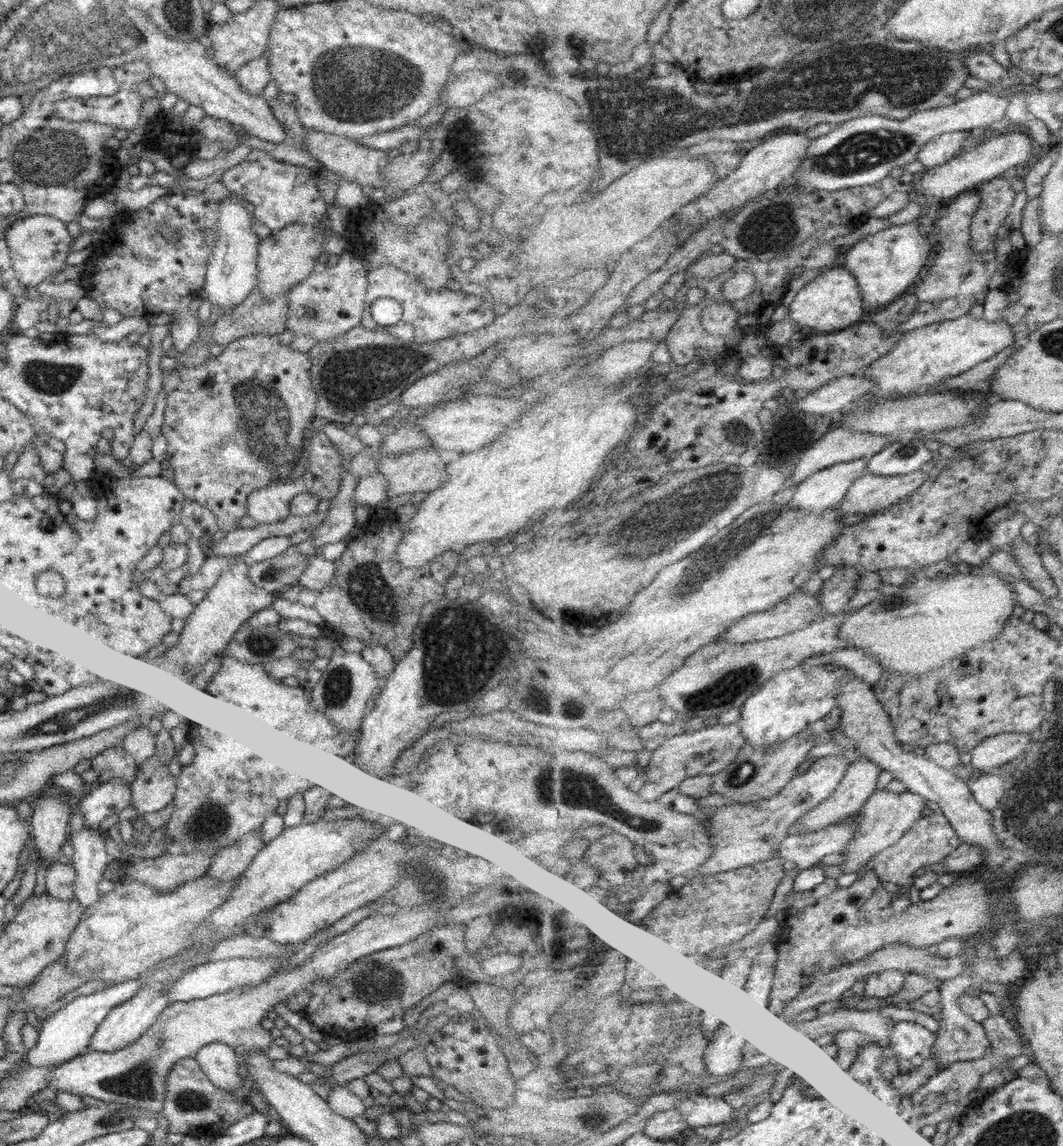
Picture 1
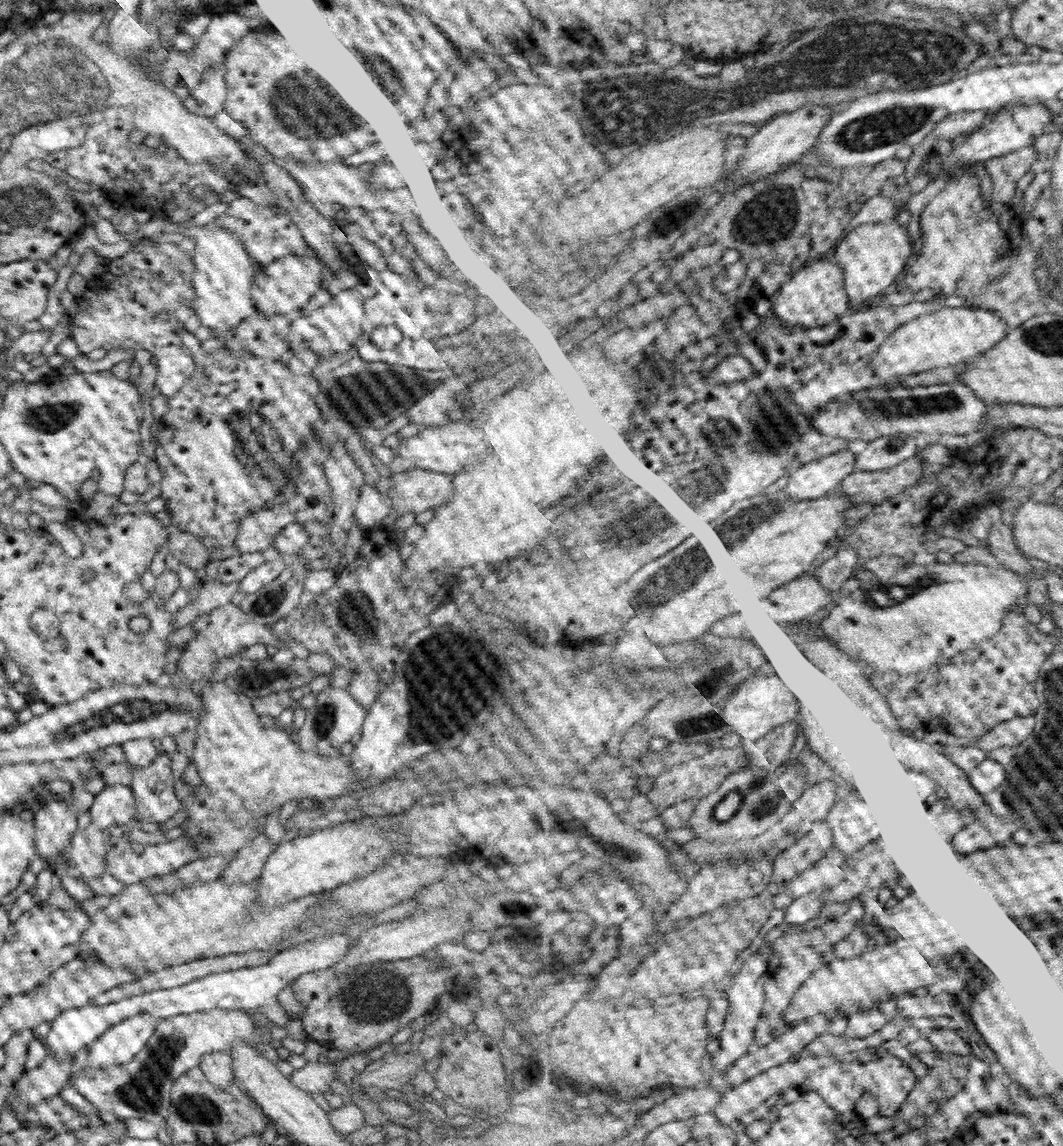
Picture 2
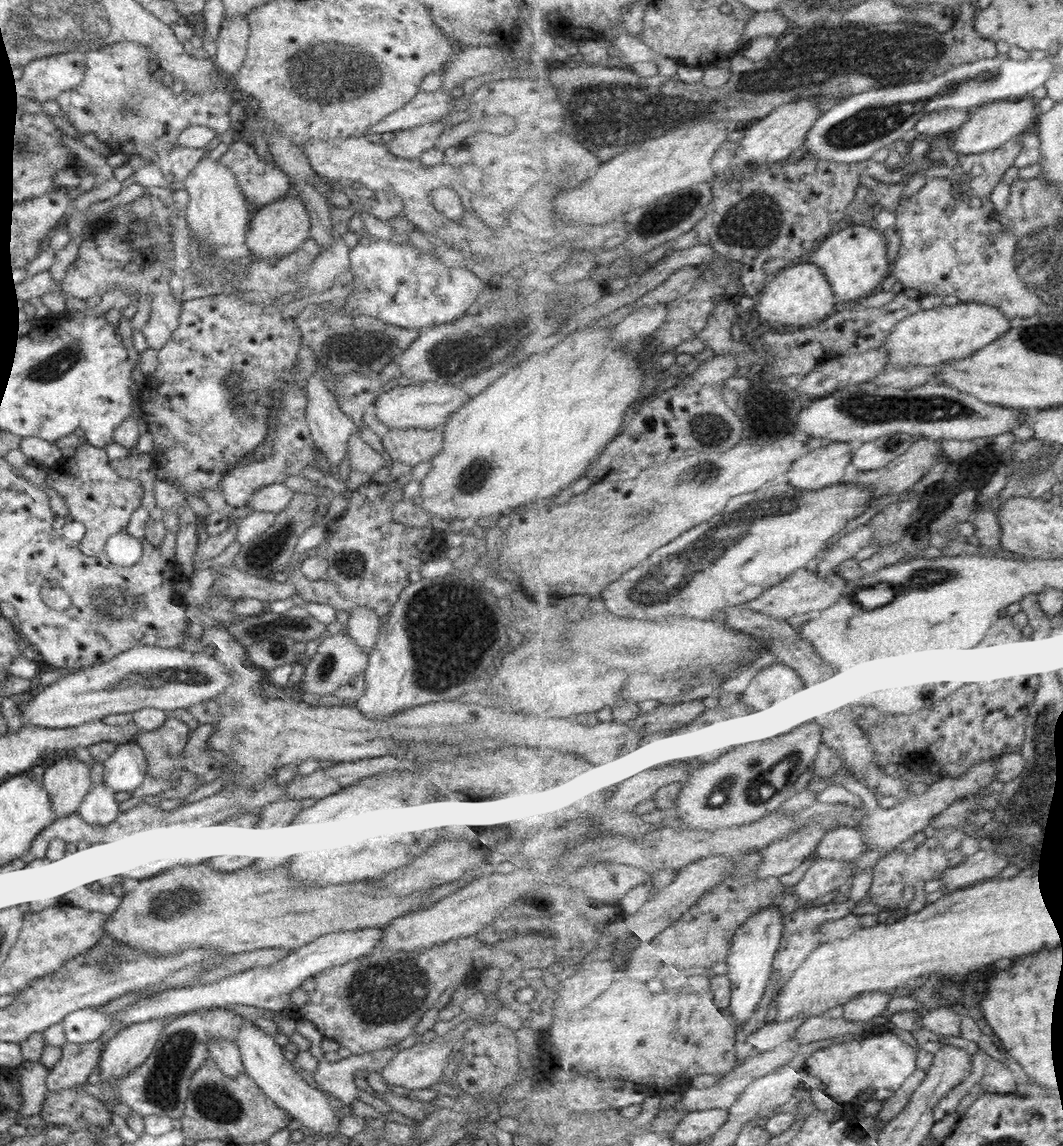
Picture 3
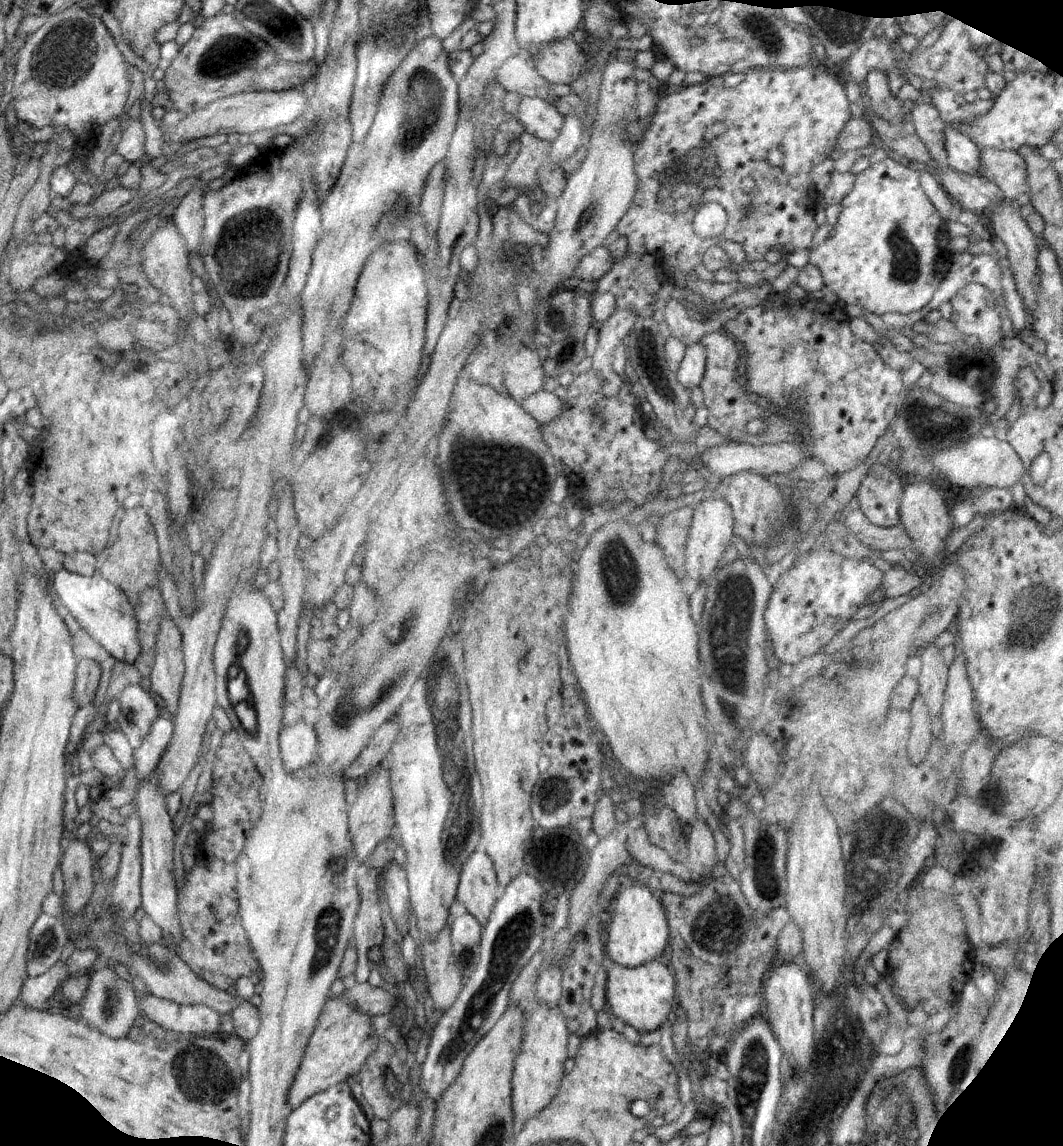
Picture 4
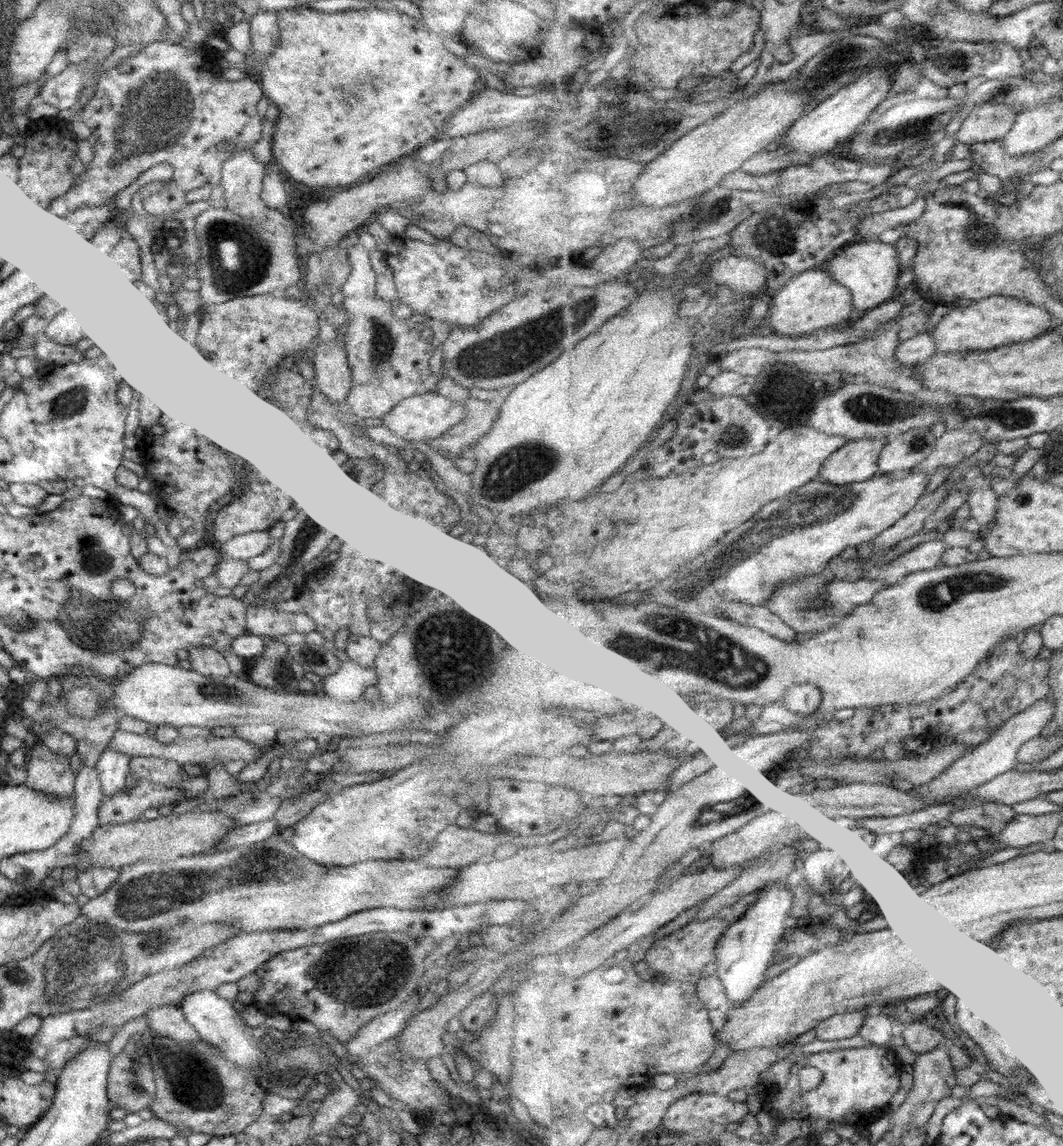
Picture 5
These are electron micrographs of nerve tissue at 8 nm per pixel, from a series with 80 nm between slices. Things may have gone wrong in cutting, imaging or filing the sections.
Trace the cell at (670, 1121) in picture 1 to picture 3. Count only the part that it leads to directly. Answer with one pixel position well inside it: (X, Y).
(695, 1126)

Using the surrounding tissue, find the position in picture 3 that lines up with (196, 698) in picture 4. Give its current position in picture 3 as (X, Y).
(788, 824)

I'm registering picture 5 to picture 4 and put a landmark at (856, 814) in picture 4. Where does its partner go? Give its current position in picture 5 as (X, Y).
(610, 165)

